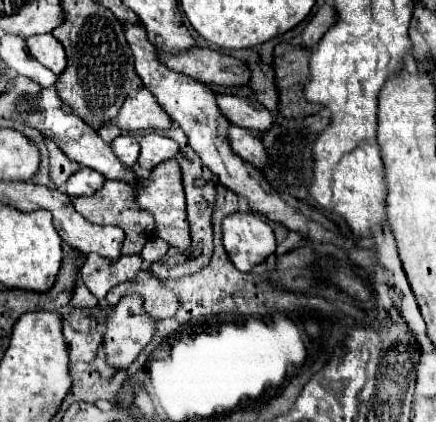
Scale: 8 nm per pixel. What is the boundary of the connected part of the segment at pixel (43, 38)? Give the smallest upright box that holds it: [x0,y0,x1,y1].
[28,33,66,75]

